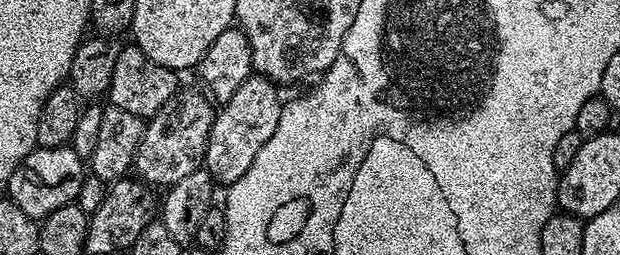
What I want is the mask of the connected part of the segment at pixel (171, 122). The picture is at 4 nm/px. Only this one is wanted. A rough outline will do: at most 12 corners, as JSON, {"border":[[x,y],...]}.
{"border":[[185,87],[148,117],[136,175],[168,190],[205,162],[214,101]]}

